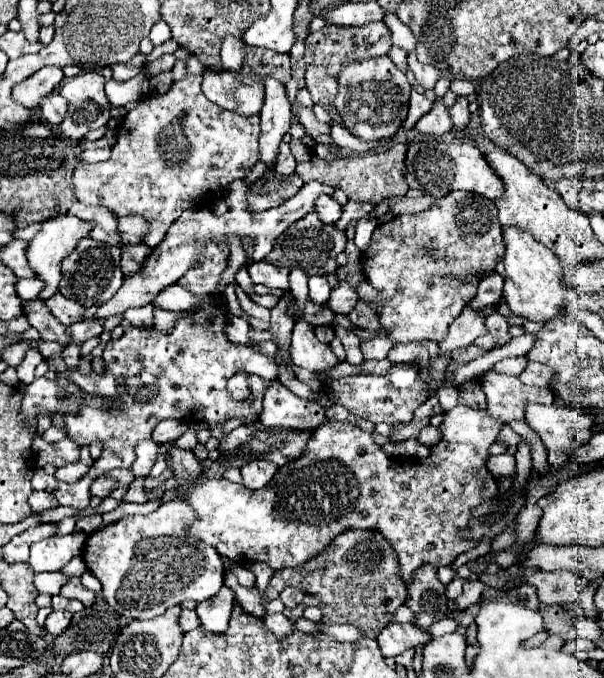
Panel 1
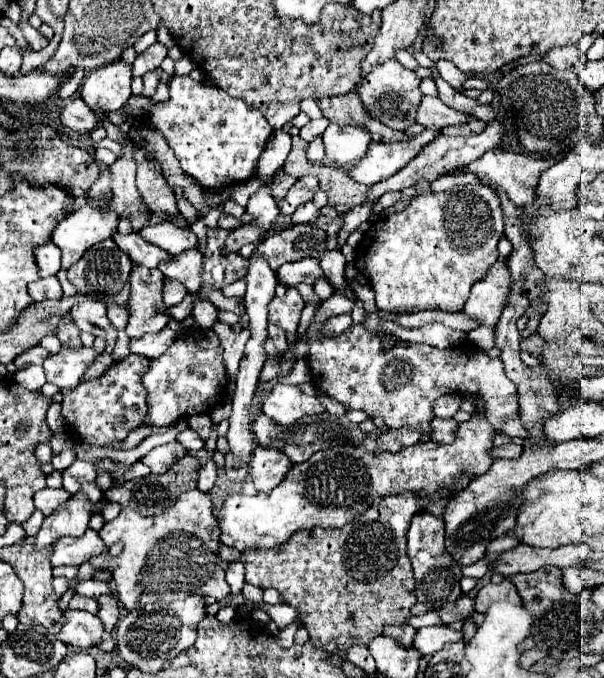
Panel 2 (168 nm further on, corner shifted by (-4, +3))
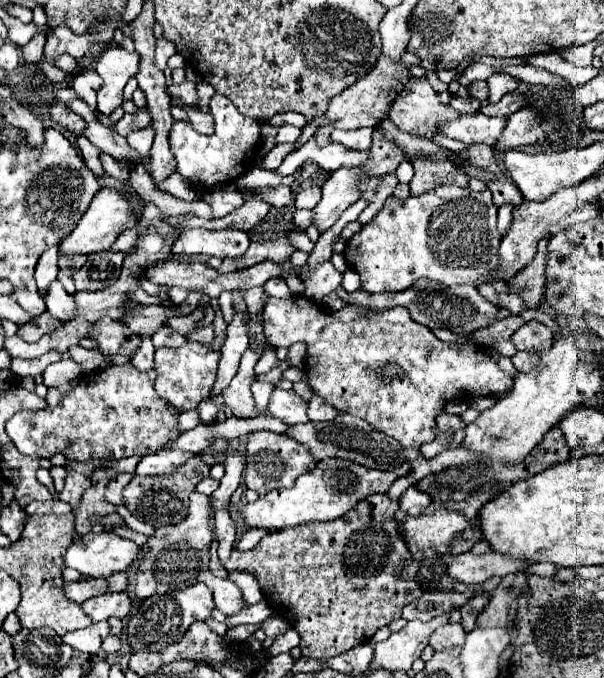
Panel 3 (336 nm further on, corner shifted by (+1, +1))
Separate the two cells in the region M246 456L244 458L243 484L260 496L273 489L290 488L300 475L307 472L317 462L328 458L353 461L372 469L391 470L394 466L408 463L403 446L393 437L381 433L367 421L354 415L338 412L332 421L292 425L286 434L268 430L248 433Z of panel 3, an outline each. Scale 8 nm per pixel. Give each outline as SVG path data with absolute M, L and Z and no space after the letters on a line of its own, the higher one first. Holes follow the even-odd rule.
M338 412L332 421L313 422L309 420L305 424L290 426L286 434L298 443L306 445L318 462L328 458L339 458L353 461L364 467L382 470L391 470L394 466L408 463L401 443L381 433L378 429L373 429L370 423L354 415Z
M259 430L248 433L248 436L243 484L246 490L251 490L260 496L270 493L273 489L293 487L297 478L318 462L306 445L289 438L287 434Z

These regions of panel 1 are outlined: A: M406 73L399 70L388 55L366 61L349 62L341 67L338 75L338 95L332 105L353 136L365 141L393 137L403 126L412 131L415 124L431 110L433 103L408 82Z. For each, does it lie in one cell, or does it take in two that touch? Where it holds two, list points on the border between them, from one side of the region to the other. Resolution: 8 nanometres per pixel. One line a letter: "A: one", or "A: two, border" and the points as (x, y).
A: two, border (412, 86), (408, 106), (403, 125)

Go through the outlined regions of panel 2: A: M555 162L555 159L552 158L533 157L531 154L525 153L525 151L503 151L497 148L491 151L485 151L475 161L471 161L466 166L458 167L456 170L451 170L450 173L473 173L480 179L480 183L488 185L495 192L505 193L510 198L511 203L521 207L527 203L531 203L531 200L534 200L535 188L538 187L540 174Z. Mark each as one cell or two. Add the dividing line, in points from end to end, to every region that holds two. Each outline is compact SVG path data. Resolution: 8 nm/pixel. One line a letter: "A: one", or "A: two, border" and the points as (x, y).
A: one

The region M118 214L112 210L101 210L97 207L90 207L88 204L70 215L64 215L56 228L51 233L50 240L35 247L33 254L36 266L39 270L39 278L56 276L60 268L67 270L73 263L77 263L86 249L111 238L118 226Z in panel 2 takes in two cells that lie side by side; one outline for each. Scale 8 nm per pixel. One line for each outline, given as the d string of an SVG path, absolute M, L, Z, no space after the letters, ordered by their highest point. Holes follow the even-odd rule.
M88 204L70 215L64 215L50 237L61 251L61 268L69 269L85 255L86 249L111 238L118 221L116 212Z
M51 240L35 247L34 258L39 270L39 278L56 276L61 268L61 251Z

